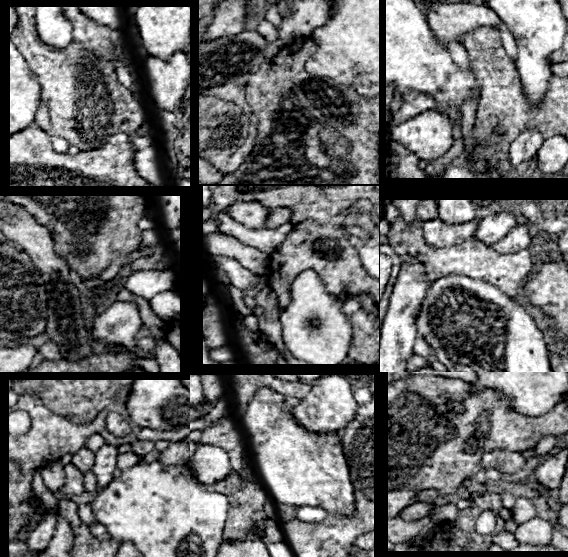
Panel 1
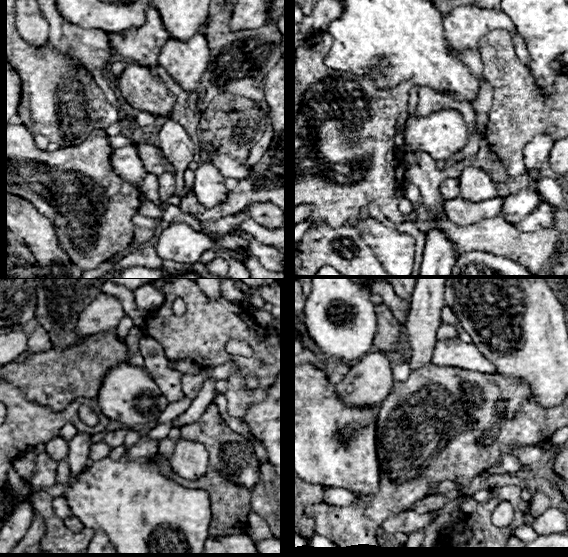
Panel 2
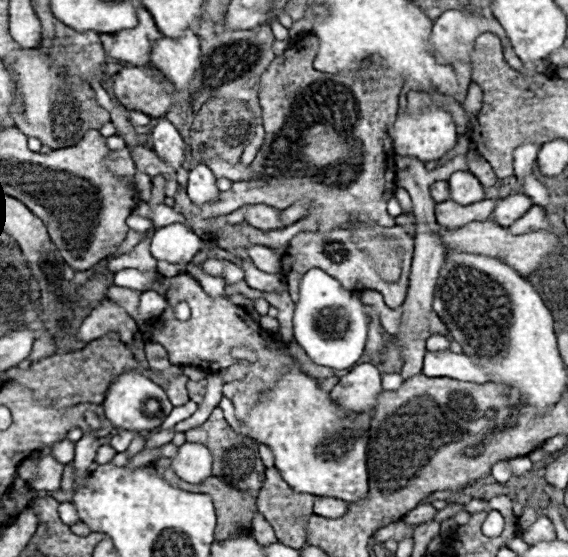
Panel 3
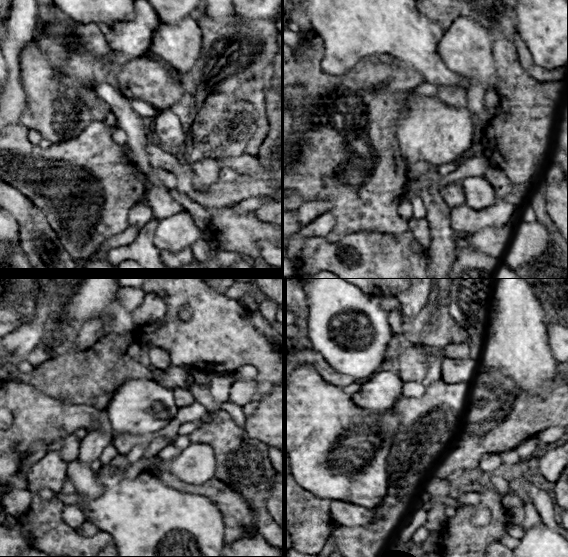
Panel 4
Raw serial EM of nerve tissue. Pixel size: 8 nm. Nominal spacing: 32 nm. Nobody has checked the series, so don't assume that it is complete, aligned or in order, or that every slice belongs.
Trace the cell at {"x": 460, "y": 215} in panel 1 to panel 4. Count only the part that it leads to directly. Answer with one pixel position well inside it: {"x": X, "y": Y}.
{"x": 480, "y": 194}

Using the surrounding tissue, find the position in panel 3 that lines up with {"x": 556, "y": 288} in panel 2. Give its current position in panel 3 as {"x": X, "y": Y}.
{"x": 546, "y": 299}

